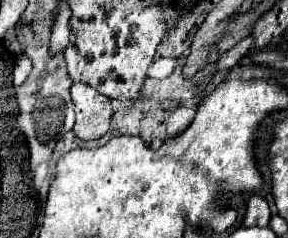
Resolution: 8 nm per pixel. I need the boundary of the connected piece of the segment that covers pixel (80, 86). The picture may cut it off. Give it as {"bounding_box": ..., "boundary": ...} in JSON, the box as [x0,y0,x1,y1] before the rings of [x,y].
{"bounding_box":[72,83,112,141],"boundary":[[[72,83],[72,103],[76,107],[74,135],[82,141],[94,141],[106,135],[112,119],[112,103],[88,83]]]}

